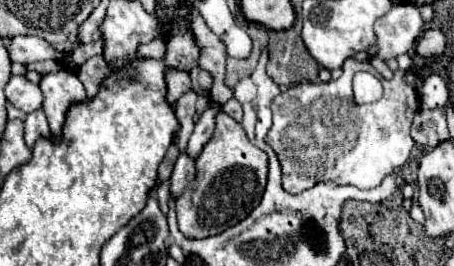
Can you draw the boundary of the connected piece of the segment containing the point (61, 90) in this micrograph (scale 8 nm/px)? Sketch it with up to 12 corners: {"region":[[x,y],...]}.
{"region":[[68,69],[44,73],[42,109],[60,135],[68,107],[86,91]]}

